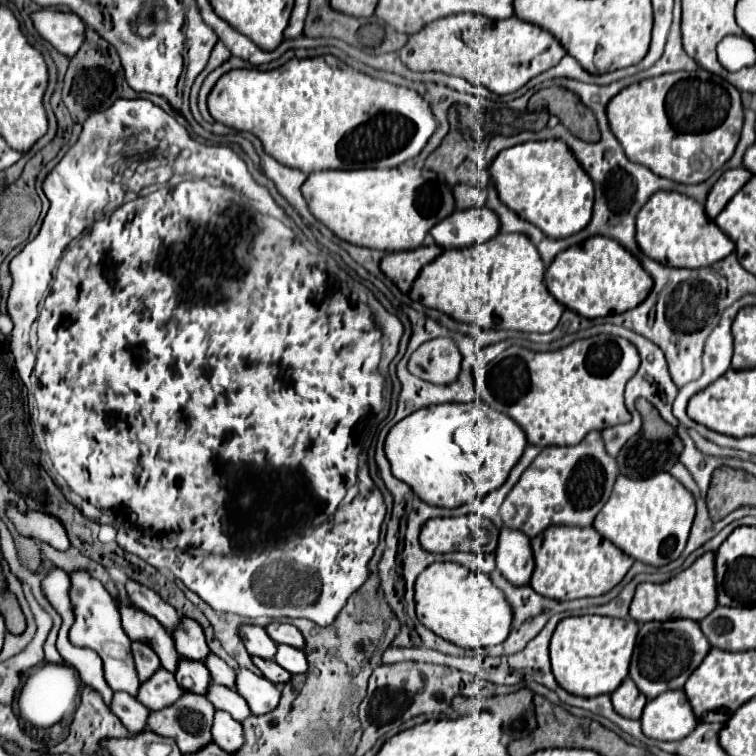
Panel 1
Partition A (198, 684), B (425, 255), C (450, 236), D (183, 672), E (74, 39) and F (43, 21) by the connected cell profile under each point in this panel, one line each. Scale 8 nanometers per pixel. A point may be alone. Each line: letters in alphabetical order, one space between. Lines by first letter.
A D
B
C
E F

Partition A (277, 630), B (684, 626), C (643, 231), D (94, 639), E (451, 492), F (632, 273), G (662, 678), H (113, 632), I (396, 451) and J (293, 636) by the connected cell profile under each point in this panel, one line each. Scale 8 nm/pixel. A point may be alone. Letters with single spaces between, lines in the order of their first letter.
A J
B G
C
D H
E I
F

